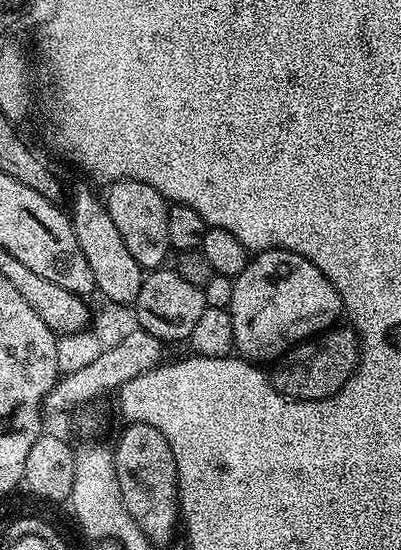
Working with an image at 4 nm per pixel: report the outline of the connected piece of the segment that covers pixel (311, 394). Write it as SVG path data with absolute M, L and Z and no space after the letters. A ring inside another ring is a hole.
M330 328L314 337L307 338L303 342L290 346L286 354L281 355L272 363L271 369L273 374L268 375L269 383L277 389L278 395L282 398L295 398L298 402L318 402L321 398L331 398L334 394L338 394L343 388L343 384L347 384L347 380L357 369L357 362L361 359L361 351L359 349L359 339L357 331L352 328L346 330L337 330L338 328Z

